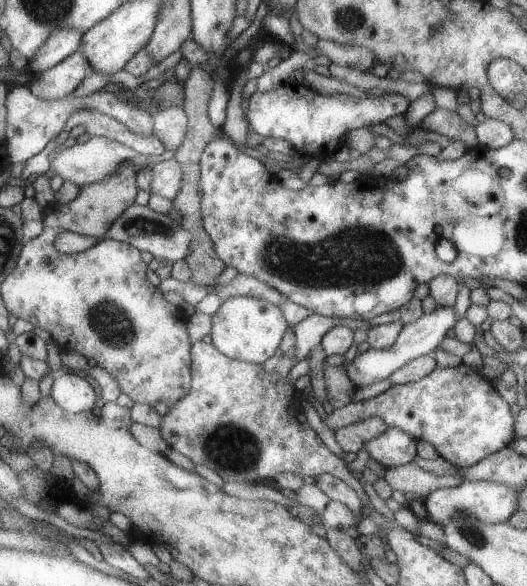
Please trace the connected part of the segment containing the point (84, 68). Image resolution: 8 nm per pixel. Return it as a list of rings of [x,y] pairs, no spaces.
[[[78,50],[67,56],[56,66],[45,70],[40,78],[30,84],[29,89],[39,99],[53,101],[73,93],[93,68],[87,58]]]

